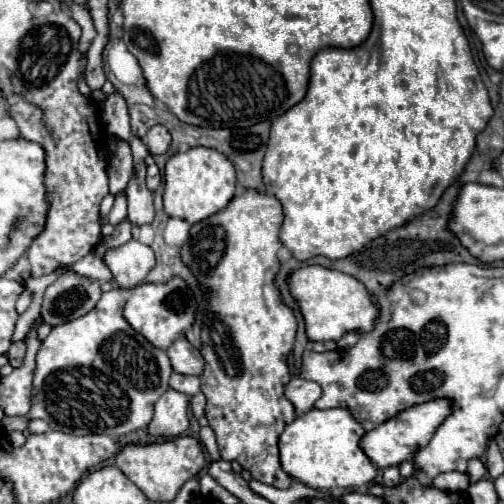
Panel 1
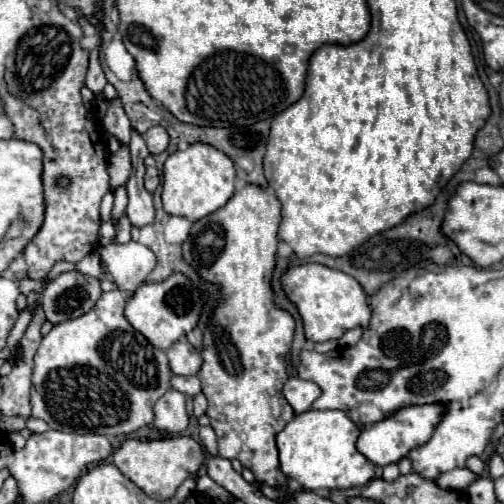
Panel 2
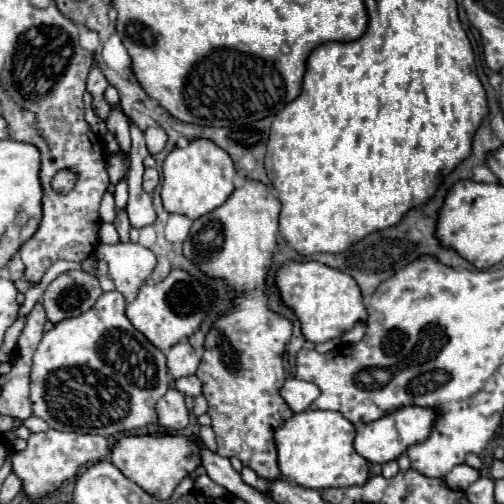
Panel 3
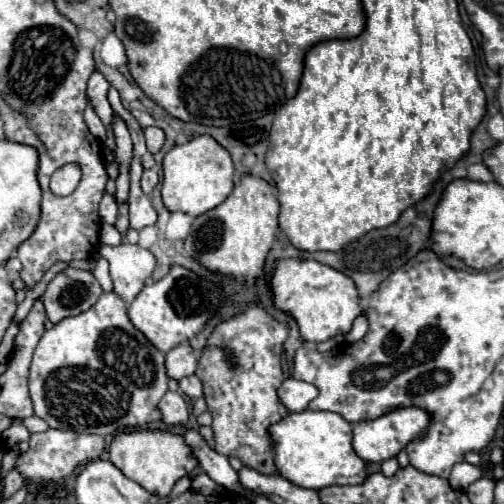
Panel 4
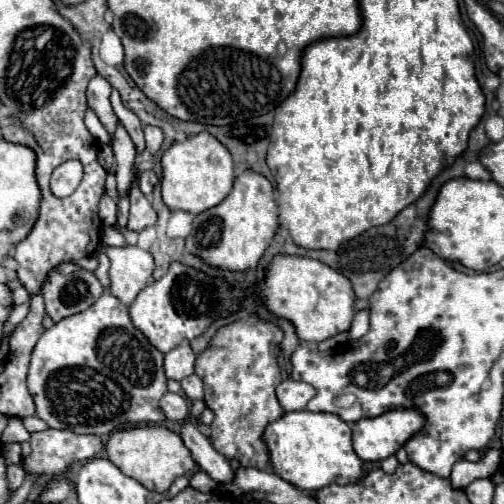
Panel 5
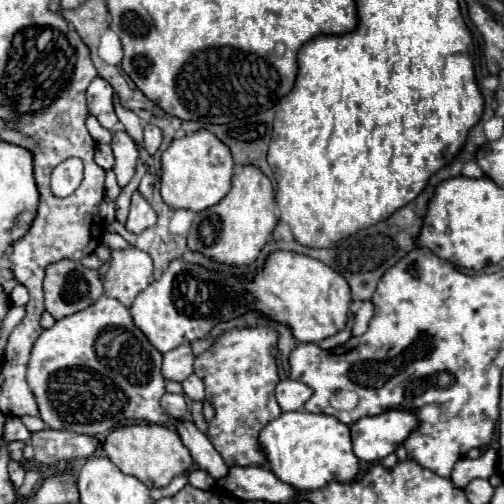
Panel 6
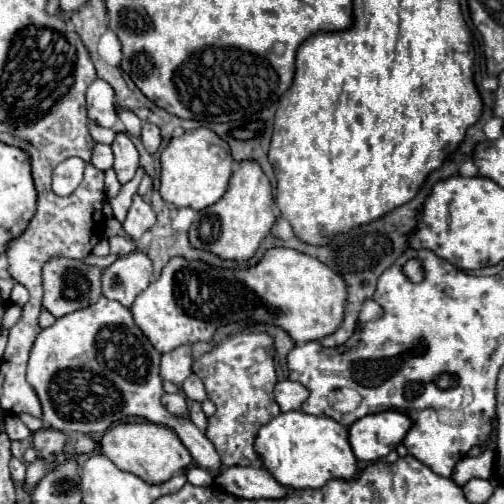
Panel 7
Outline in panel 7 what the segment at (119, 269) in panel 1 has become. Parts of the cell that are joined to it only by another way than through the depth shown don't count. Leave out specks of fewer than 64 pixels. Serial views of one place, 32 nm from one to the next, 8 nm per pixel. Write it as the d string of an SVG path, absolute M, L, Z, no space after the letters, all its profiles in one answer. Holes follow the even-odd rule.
M144 252L118 256L102 274L102 292L130 308L134 298L150 284L152 262Z

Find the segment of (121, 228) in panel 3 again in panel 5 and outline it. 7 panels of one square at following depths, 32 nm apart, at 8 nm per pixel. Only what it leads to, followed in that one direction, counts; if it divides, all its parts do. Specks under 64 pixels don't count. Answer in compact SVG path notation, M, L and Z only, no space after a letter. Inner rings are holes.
M120 198L118 200L118 220L116 220L116 226L118 228L126 228L126 222L128 222L128 198Z

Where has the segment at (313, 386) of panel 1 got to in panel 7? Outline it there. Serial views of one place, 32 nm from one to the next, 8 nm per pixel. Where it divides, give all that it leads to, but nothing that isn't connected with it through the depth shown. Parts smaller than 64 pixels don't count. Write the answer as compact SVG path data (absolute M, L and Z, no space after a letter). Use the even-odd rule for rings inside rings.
M282 380L274 388L274 396L276 396L276 402L278 402L280 410L290 412L290 410L300 410L302 408L304 400L308 398L308 390L300 382Z

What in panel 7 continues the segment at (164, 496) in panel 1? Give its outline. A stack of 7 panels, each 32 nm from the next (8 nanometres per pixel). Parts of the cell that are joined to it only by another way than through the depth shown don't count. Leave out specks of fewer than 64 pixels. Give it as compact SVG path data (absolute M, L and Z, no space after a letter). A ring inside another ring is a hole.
M152 422L118 424L104 434L100 448L102 448L102 454L108 456L120 470L140 476L146 484L164 484L174 474L184 472L192 462L190 452L180 442L176 432Z

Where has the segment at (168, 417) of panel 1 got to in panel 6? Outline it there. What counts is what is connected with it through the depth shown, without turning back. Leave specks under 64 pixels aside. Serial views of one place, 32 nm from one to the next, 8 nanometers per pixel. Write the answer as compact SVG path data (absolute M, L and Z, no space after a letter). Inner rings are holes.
M164 394L160 404L174 420L184 420L188 416L188 404L182 394Z

